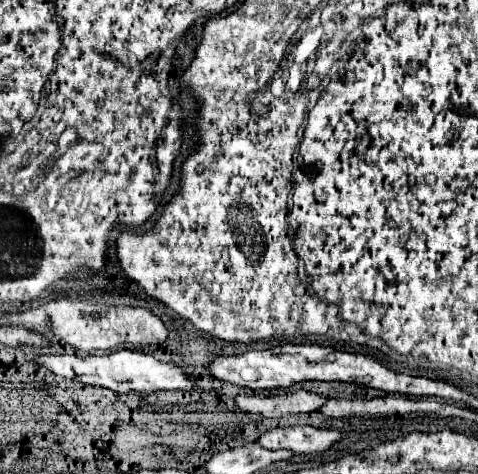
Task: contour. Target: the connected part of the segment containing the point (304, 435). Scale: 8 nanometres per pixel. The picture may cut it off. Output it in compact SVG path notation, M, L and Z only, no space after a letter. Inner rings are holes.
M275 426L257 438L269 450L291 450L293 454L315 454L327 450L341 436L337 430L315 426Z

